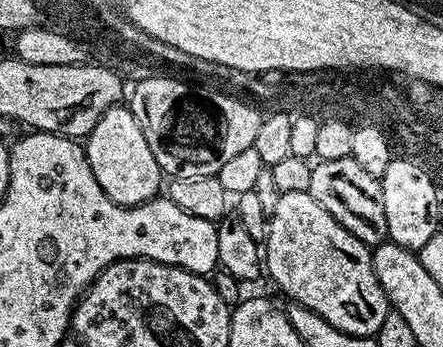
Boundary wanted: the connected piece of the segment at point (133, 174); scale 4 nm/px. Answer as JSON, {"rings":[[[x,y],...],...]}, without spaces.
{"rings":[[[117,105],[102,113],[98,125],[86,137],[83,144],[86,157],[90,161],[90,169],[94,173],[94,181],[102,185],[106,197],[123,207],[137,207],[157,198],[162,180],[162,172],[158,161],[154,161],[154,153],[134,117],[127,106]]]}

